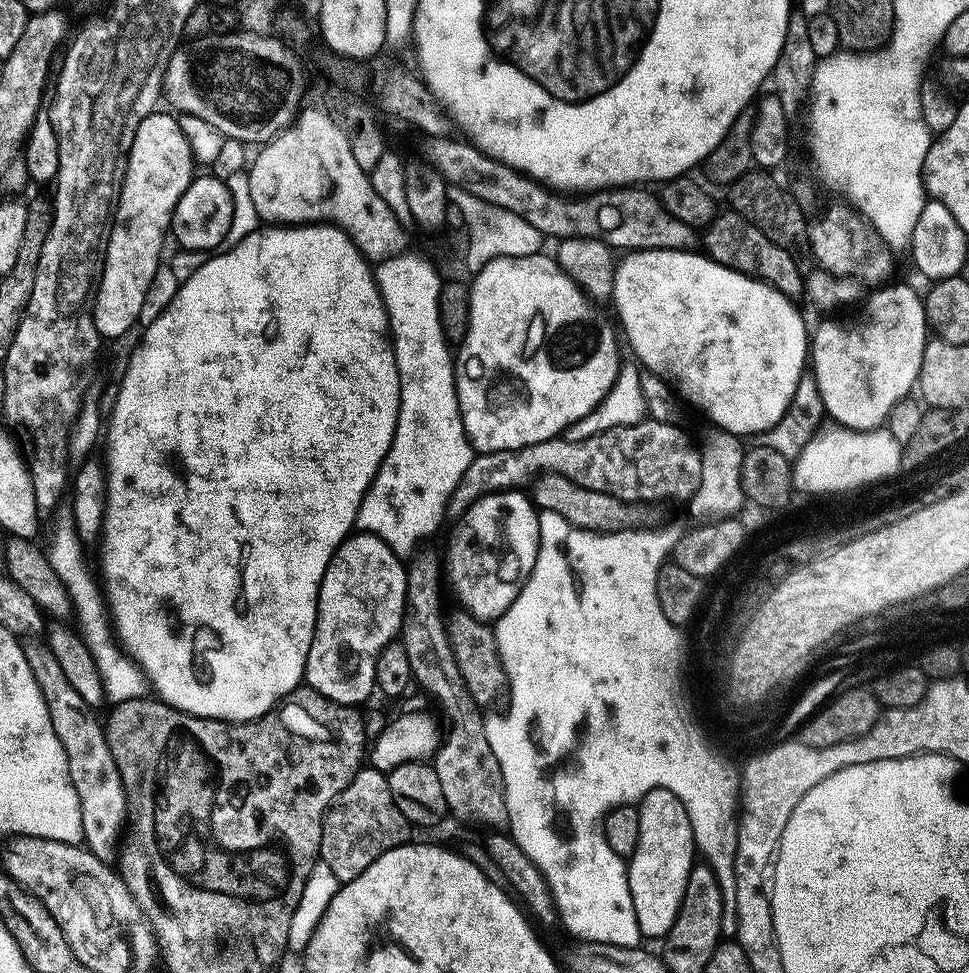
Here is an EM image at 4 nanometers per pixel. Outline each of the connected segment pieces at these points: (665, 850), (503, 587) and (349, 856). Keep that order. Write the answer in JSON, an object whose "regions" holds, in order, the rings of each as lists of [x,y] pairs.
{"regions":[[[[655,788],[638,802],[638,846],[626,864],[628,889],[634,902],[641,937],[667,936],[674,926],[686,890],[686,878],[694,863],[694,841],[688,812],[670,790]]],[[[520,490],[490,492],[468,505],[464,515],[455,521],[456,529],[448,540],[448,580],[463,607],[477,620],[495,621],[514,602],[514,598],[534,570],[540,549],[540,518],[531,499]]],[[[371,766],[361,767],[349,783],[336,795],[336,800],[328,807],[324,814],[324,825],[322,826],[322,838],[320,839],[320,860],[326,866],[330,866],[334,878],[338,878],[341,884],[350,882],[370,866],[382,854],[394,850],[400,844],[409,843],[410,825],[408,819],[394,806],[394,798],[388,790],[388,778],[385,773],[379,772]]]]}

